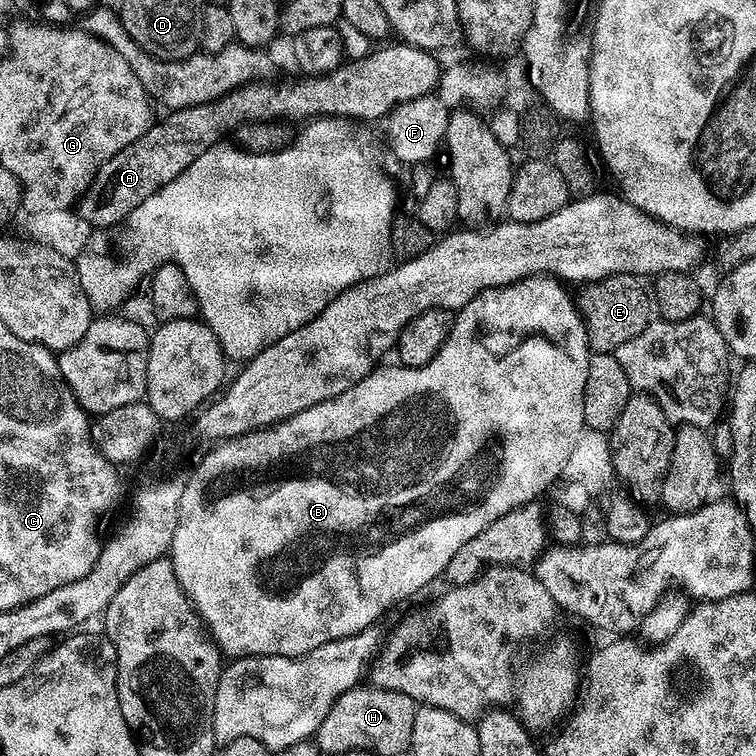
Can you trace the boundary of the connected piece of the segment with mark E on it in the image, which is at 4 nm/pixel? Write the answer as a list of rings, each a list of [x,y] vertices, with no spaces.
[[[618,274],[605,280],[593,280],[585,283],[580,296],[575,297],[576,307],[584,322],[588,335],[588,347],[592,352],[615,353],[622,342],[630,342],[642,330],[646,330],[648,321],[653,319],[654,307],[649,289],[644,289],[645,281],[638,276]]]

